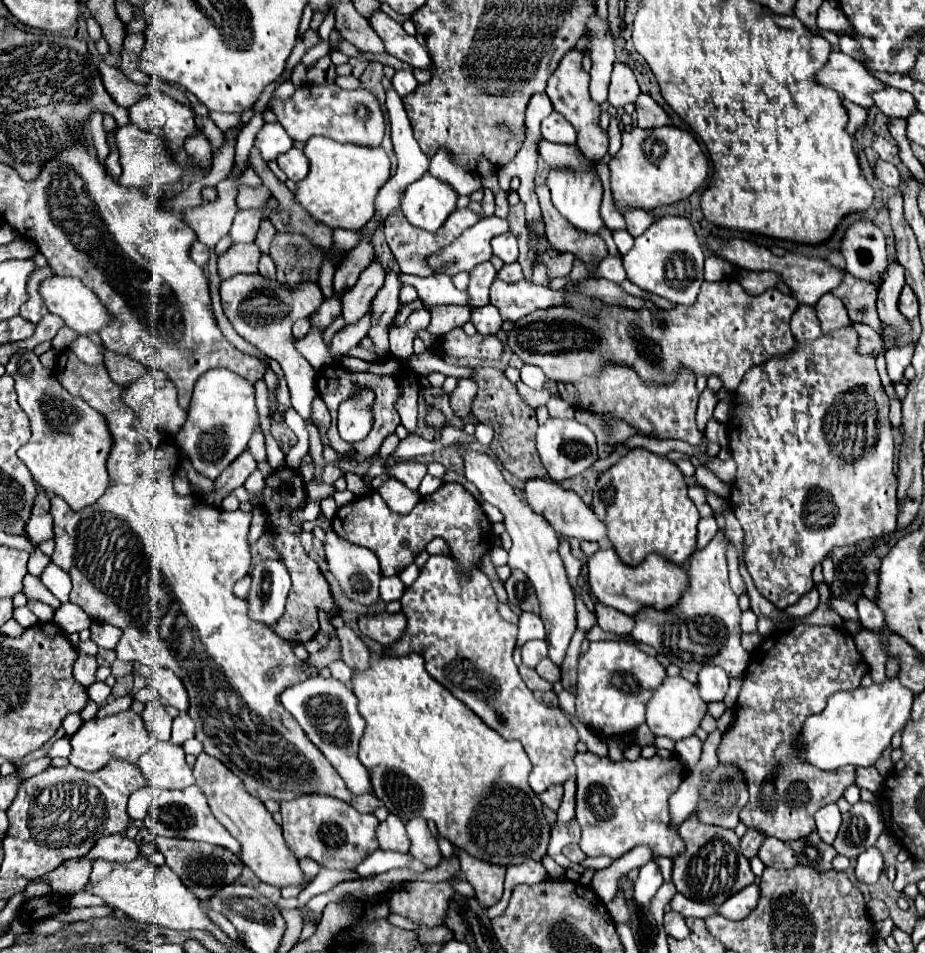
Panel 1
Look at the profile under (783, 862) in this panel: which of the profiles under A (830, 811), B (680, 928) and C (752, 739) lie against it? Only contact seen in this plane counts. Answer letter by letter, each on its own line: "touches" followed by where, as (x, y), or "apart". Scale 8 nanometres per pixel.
A: apart
B: apart
C: touches (776, 838)

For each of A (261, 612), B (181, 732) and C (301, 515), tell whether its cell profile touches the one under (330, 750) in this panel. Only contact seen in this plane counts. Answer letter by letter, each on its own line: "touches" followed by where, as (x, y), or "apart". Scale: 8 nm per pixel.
A: apart
B: apart
C: apart

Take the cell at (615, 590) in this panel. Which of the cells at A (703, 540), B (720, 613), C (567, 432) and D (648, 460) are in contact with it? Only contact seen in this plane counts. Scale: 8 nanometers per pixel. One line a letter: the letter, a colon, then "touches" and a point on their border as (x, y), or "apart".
A: apart
B: touches (678, 599)
C: apart
D: touches (645, 558)

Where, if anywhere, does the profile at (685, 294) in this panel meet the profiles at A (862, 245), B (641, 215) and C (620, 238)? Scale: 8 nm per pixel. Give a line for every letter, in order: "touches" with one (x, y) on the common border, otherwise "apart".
A: apart
B: touches (646, 229)
C: touches (631, 248)

